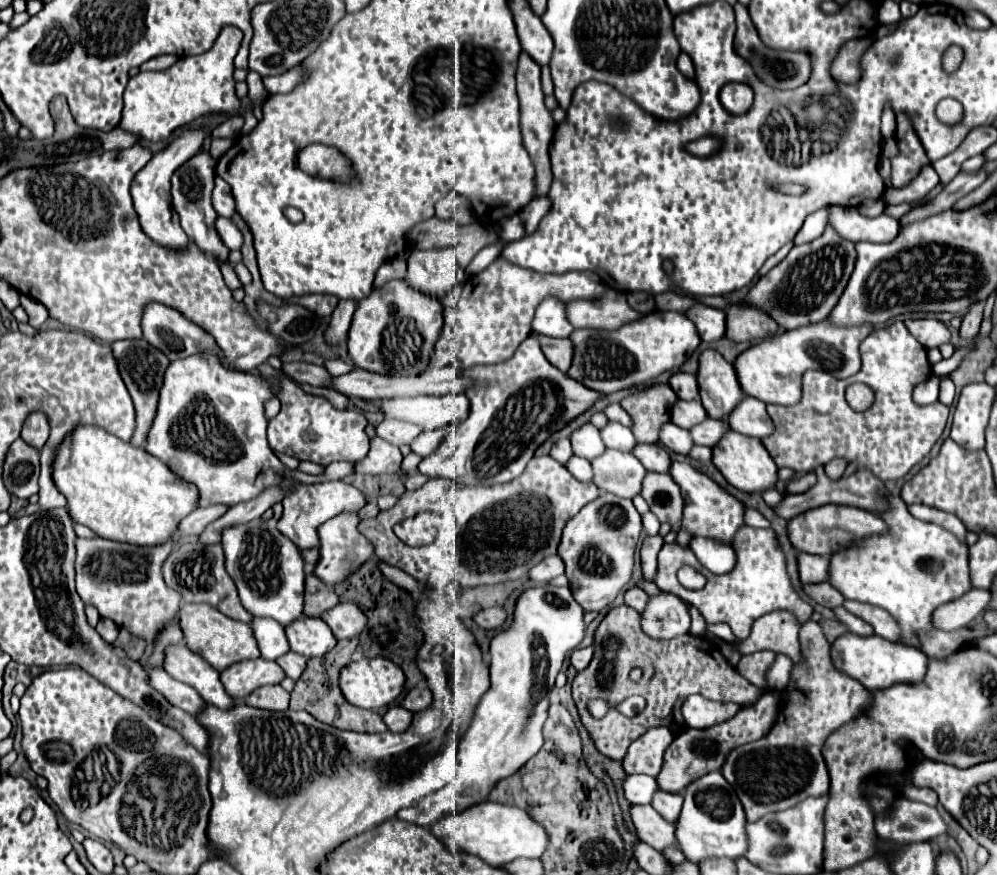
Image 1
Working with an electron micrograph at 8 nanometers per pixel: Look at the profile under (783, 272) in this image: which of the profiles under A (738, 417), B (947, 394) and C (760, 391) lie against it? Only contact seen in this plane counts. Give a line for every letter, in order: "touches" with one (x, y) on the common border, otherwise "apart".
A: apart
B: apart
C: touches (807, 325)

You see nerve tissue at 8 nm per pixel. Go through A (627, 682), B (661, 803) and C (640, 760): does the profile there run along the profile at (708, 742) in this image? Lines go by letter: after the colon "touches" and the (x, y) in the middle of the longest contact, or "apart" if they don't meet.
A: touches (753, 703)
B: touches (669, 791)
C: touches (664, 755)

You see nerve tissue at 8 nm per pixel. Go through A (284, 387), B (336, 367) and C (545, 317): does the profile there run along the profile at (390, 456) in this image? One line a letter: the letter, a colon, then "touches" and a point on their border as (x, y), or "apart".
A: touches (367, 452)
B: apart
C: apart

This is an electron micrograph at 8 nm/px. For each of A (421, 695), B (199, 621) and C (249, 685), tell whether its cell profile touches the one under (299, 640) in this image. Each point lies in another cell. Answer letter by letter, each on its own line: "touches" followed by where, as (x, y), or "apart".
A: apart
B: apart
C: apart

